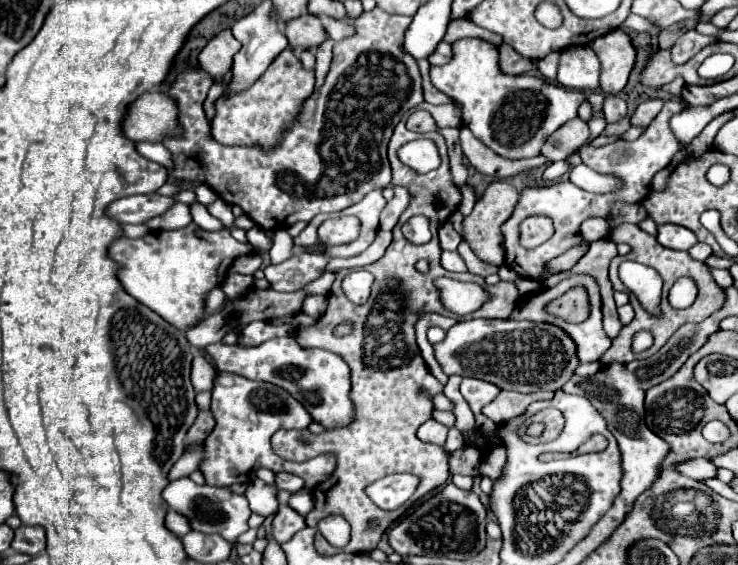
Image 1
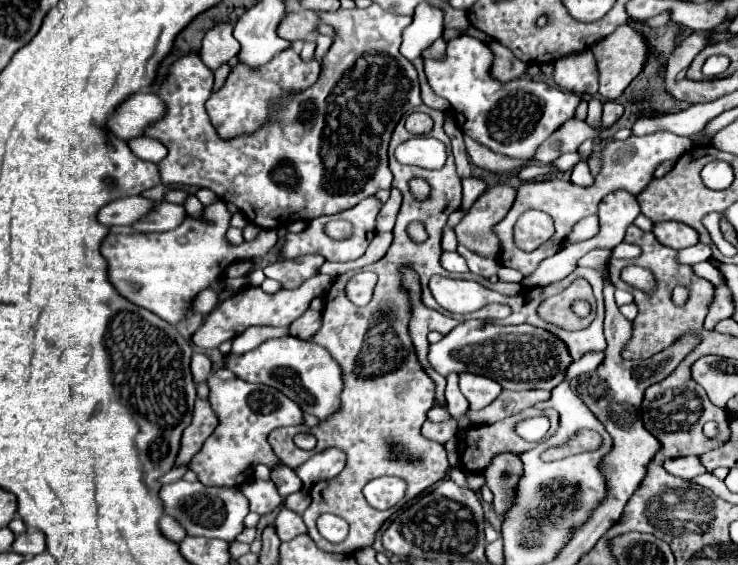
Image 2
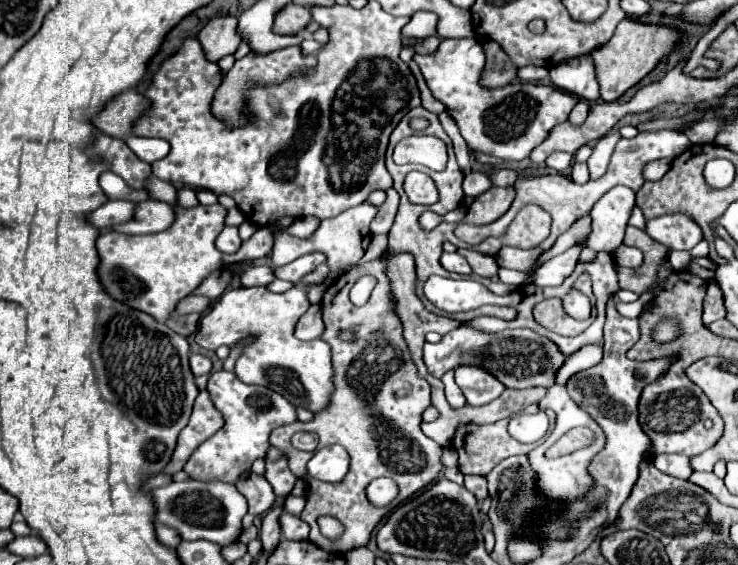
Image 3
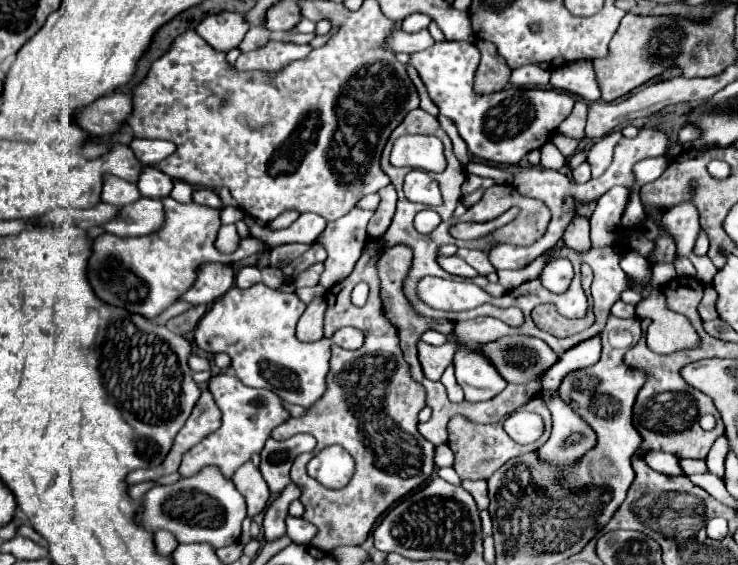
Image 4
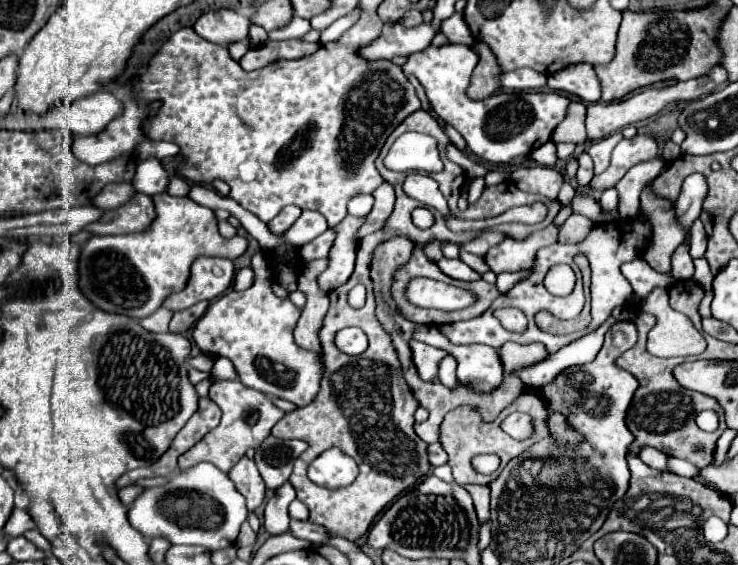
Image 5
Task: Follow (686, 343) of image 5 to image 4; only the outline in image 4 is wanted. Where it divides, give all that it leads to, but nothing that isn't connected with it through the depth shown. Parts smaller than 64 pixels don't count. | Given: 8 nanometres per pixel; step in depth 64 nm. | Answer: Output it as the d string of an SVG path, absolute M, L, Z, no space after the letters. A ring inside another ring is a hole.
M654 290L646 300L642 300L642 316L652 320L646 334L650 350L658 354L670 354L684 348L696 348L700 338L690 321L683 315L672 312L660 290Z

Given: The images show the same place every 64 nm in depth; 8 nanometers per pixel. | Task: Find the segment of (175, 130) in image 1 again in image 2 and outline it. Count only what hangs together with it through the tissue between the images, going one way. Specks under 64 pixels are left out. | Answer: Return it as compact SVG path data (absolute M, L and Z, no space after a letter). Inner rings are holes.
M138 92L130 96L120 108L110 116L108 128L122 140L132 140L144 134L148 126L164 118L166 104L154 92Z

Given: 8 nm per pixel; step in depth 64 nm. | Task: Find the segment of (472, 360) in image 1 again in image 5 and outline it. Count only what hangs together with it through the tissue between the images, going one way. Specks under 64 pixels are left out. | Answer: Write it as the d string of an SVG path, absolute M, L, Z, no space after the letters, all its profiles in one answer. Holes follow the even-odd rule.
M412 340L410 342L414 364L418 368L418 374L422 380L434 380L438 376L438 364L444 356L448 356L446 350L438 350L434 346L428 346L424 342ZM506 342L498 350L500 362L504 366L504 372L514 376L518 370L538 364L548 358L548 350L544 344L516 344L516 342Z

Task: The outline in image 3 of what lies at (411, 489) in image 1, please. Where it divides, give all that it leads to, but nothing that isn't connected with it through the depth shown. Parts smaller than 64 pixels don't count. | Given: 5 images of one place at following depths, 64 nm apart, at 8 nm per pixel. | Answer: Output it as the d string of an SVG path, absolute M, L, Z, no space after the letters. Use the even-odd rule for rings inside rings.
M376 478L368 484L366 496L374 506L388 506L398 496L398 484L392 478Z

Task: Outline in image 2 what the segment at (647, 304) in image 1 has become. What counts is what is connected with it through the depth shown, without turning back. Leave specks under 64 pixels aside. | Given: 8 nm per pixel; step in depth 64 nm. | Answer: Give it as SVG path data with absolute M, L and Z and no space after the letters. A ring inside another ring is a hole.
M629 265L621 272L621 278L629 285L652 294L656 287L654 275L651 270L637 265Z

